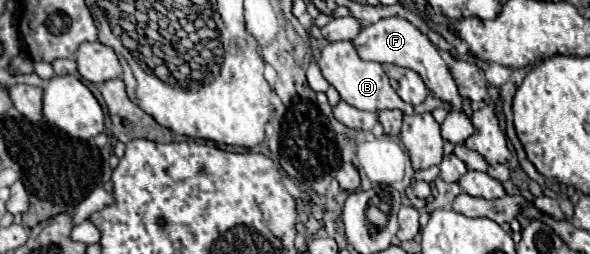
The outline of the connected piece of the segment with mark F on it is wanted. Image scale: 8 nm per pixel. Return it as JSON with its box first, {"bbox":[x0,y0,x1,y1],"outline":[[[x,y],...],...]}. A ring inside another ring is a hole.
{"bbox":[352,18,474,118],"outline":[[[382,18],[376,24],[362,28],[360,34],[352,40],[352,44],[354,44],[354,48],[356,48],[356,52],[362,60],[374,60],[374,62],[380,62],[380,64],[390,62],[390,64],[398,64],[402,68],[416,70],[422,76],[424,84],[428,86],[428,90],[434,98],[450,104],[450,108],[454,112],[466,114],[468,118],[474,114],[472,102],[458,92],[458,86],[456,86],[442,54],[438,52],[438,48],[432,46],[432,42],[426,36],[422,36],[418,32],[418,28],[412,26],[410,22],[406,22],[404,18]]]}

